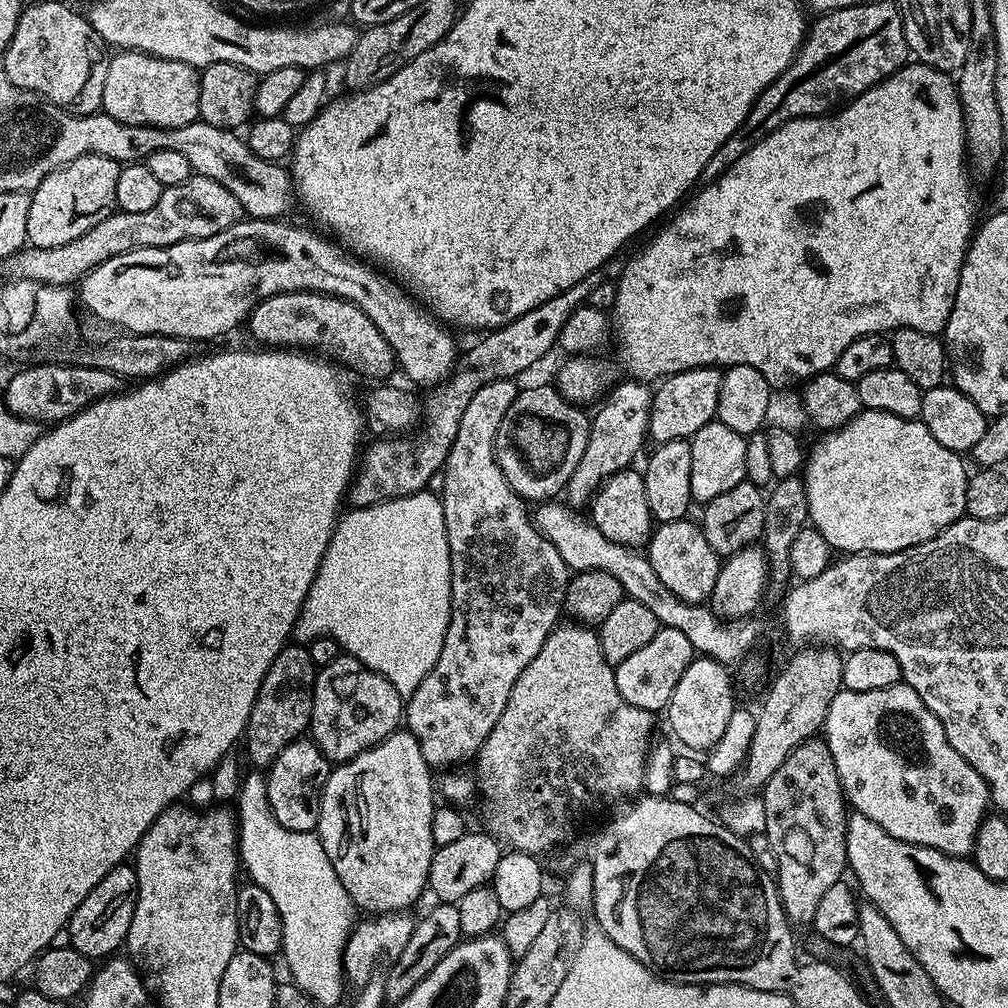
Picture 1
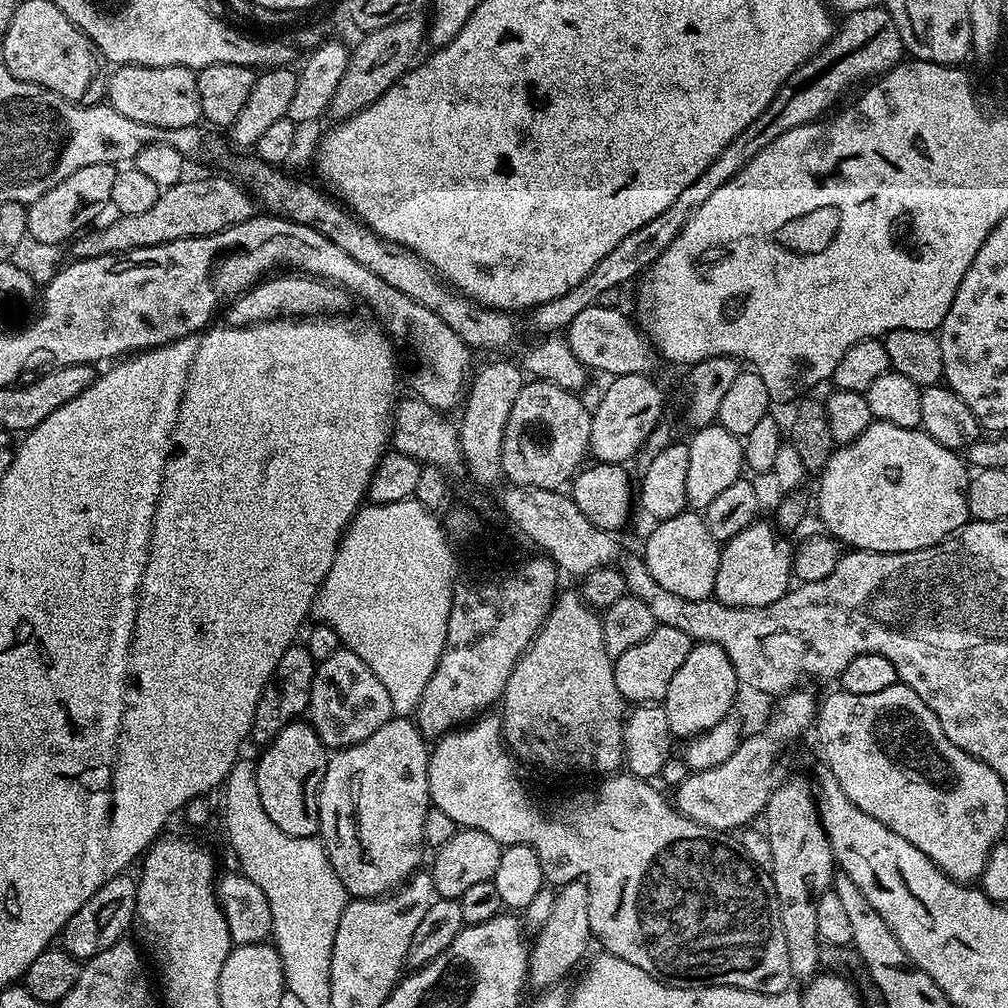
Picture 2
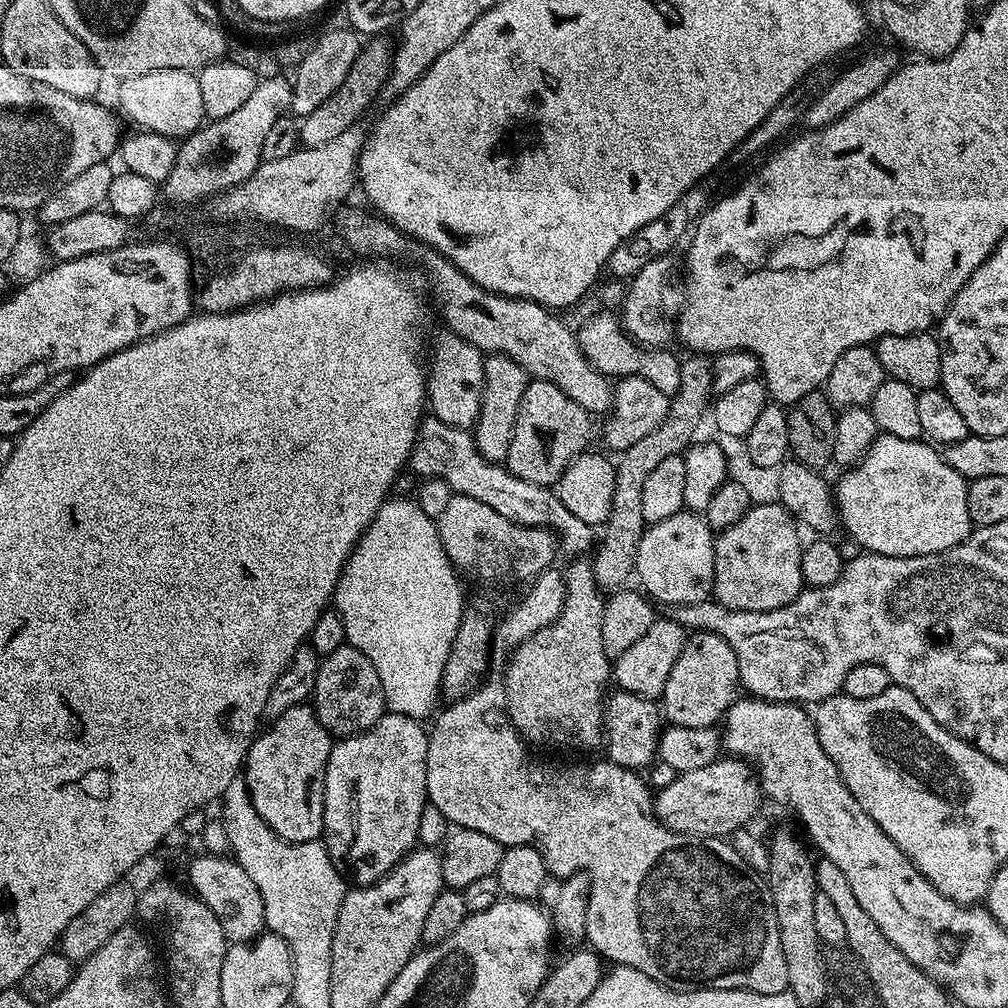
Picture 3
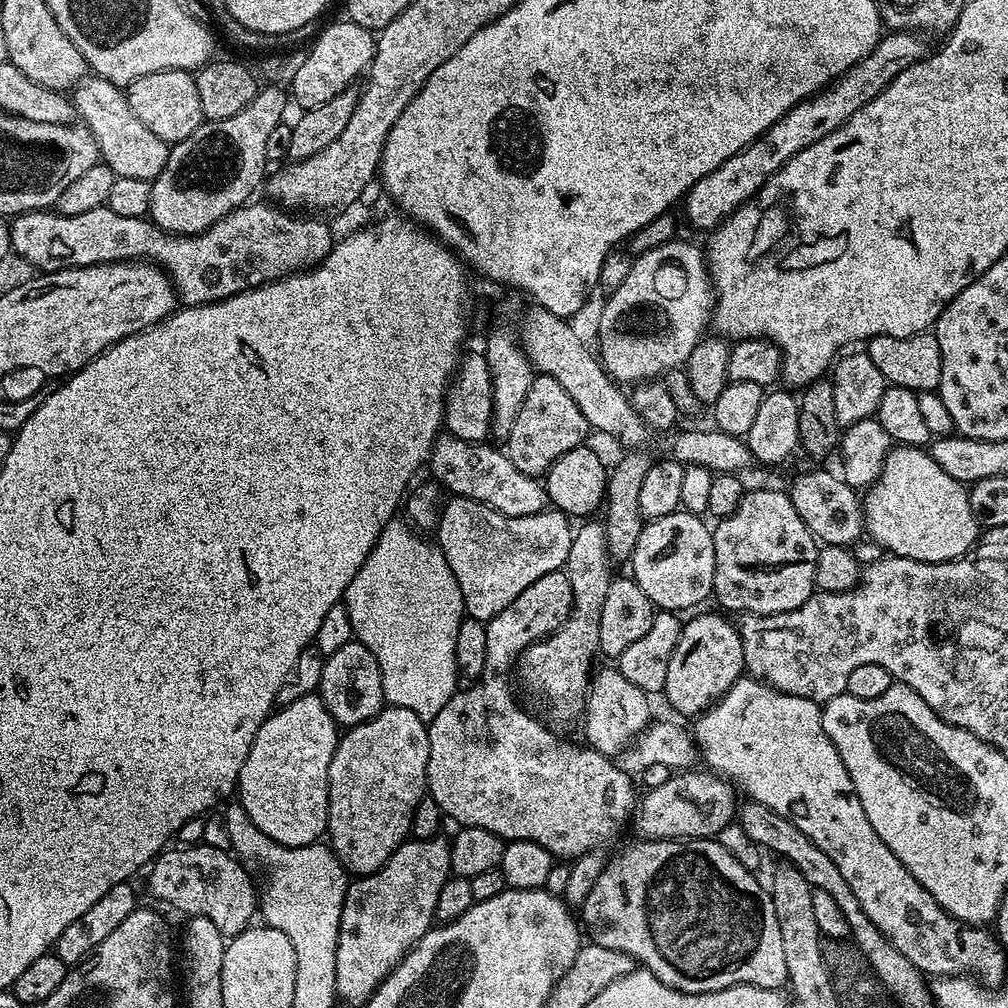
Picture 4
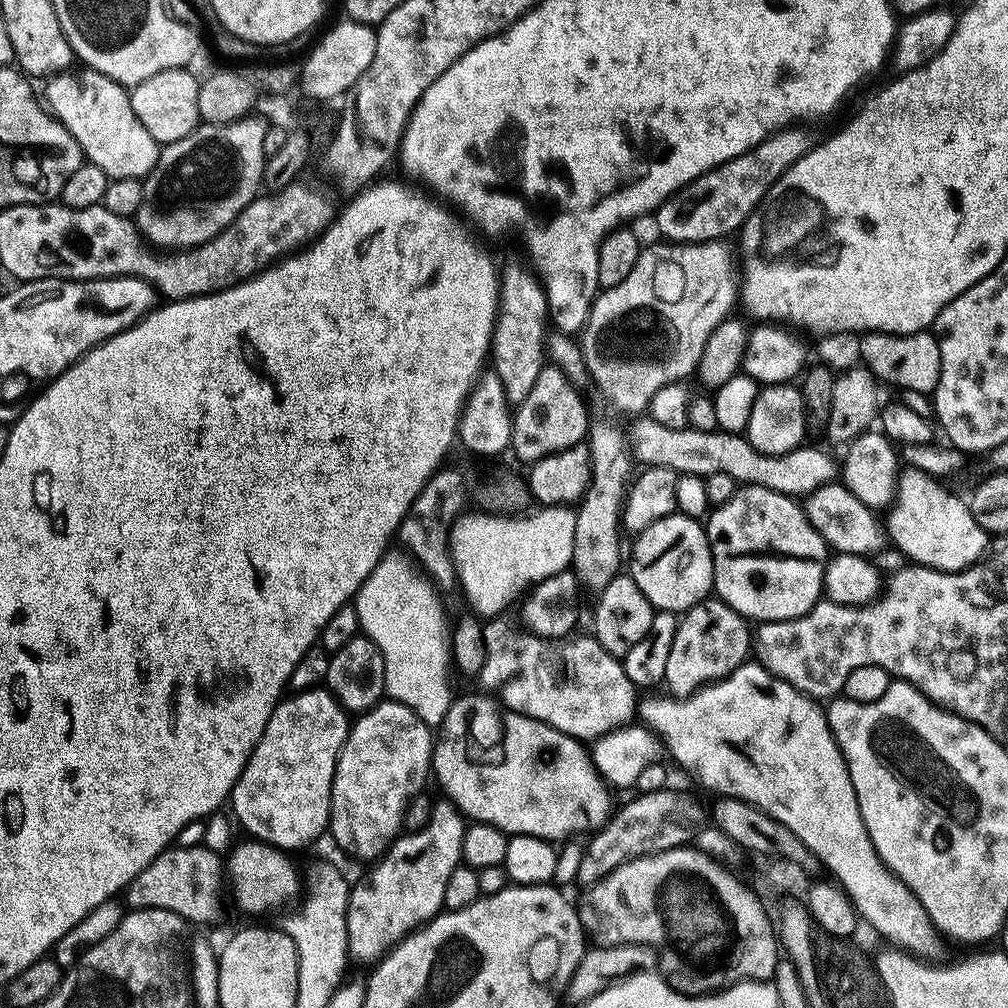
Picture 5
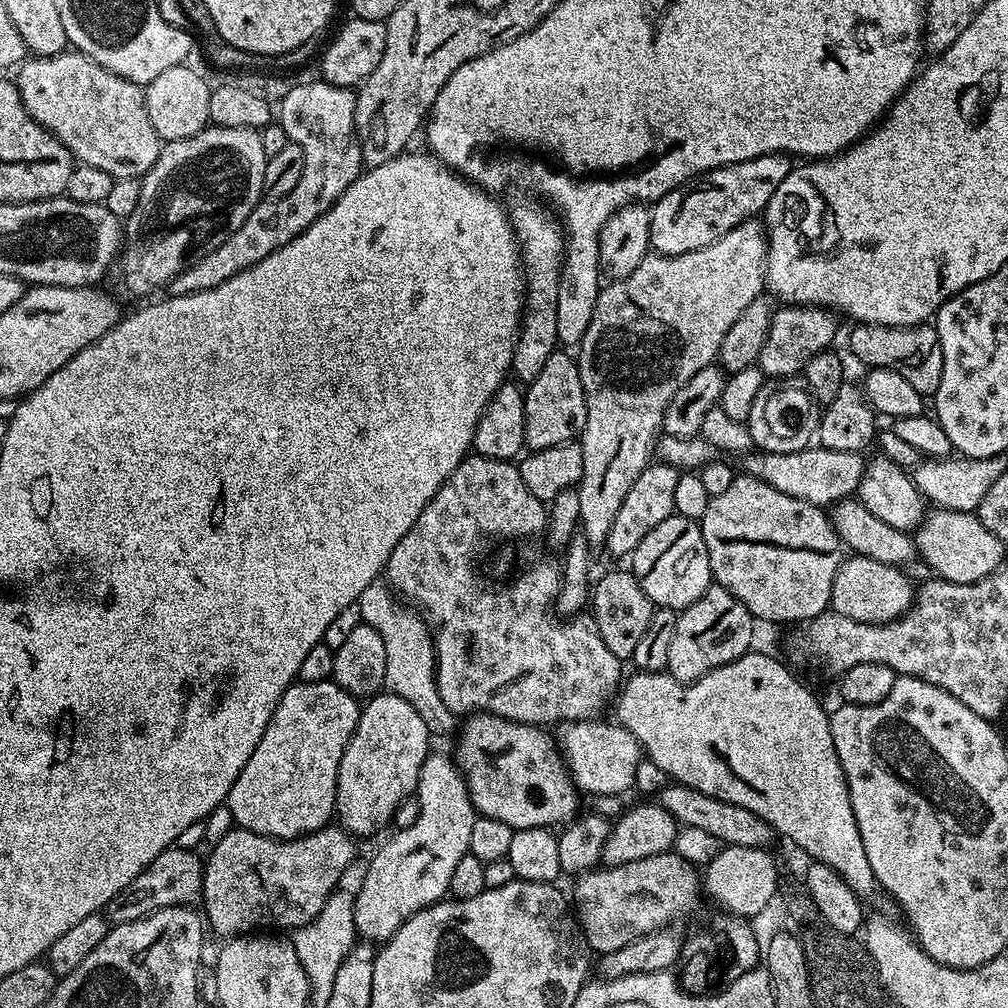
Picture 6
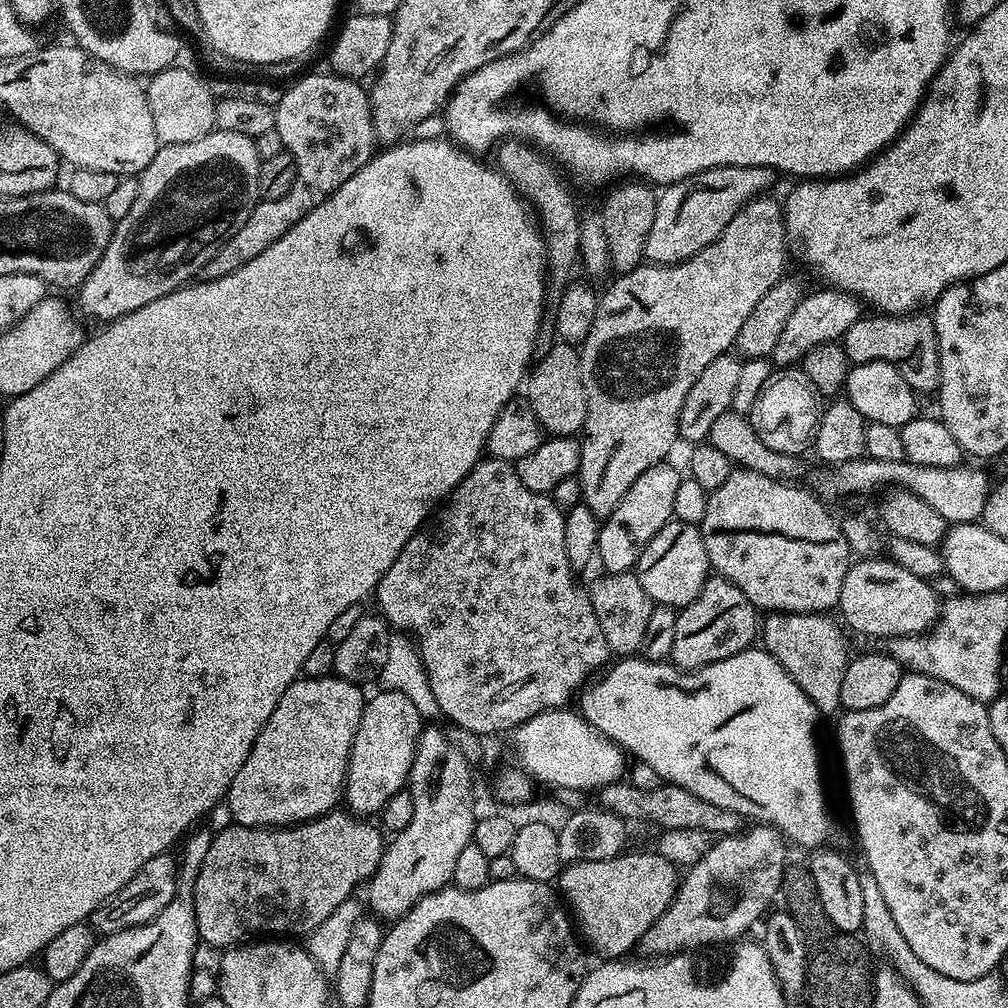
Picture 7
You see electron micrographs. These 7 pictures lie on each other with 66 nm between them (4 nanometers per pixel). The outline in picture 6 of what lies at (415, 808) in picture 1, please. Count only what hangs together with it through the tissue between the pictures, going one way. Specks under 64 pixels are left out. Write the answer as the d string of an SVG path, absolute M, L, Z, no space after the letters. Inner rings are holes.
M391 694L371 697L360 709L356 729L338 766L335 815L339 827L356 838L372 836L389 827L394 810L416 791L422 762L430 755L428 740L426 722L406 698Z

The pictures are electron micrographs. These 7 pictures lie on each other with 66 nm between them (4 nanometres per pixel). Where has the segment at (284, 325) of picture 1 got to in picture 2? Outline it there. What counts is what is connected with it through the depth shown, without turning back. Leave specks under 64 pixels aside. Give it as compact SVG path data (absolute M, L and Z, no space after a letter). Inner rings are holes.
M276 274L265 278L247 292L241 292L223 311L223 323L230 328L245 328L251 324L264 324L267 320L284 318L316 318L321 314L340 314L343 308L354 304L353 297L335 284L303 274Z

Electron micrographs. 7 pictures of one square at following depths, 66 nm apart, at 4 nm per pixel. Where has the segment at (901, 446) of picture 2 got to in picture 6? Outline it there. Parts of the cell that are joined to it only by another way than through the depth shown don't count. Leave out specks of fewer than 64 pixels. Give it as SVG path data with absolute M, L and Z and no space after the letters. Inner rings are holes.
M937 507L929 511L915 529L914 539L919 559L925 560L933 568L935 575L942 580L976 582L986 578L1006 559L1006 545L986 526L982 526L979 515L971 512L955 512Z

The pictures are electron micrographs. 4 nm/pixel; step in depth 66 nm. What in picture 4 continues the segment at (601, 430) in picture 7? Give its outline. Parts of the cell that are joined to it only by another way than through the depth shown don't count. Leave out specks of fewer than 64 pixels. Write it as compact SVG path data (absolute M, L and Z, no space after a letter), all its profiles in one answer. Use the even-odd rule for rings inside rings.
M683 238L654 246L654 250L639 253L629 263L625 280L607 293L608 301L600 312L600 365L617 384L635 386L652 382L671 368L687 365L690 350L705 335L714 307L712 277L708 275L705 253L696 244L687 244ZM592 522L581 523L584 525L573 531L570 552L562 569L573 591L573 608L569 616L556 632L525 649L518 661L518 674L520 672L525 686L538 699L545 700L554 715L564 720L572 720L575 716L577 719L584 711L584 698L594 675L592 655L597 655L600 647L598 626L602 622L602 605L614 579L614 564L608 554L604 525L588 523Z

